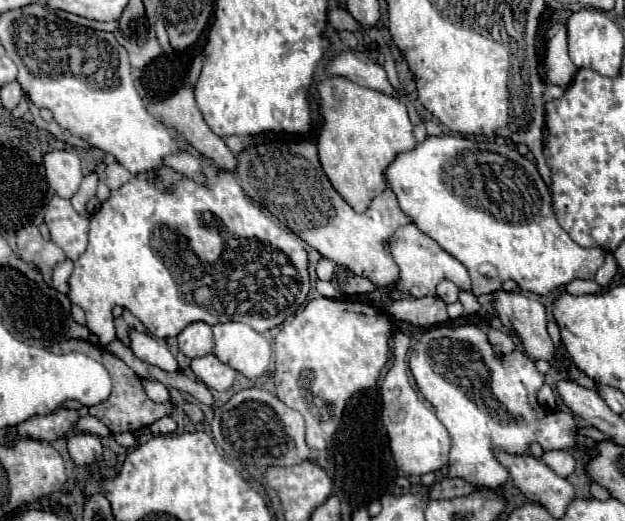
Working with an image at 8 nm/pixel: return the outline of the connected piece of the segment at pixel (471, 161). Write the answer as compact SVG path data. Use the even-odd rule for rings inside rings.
M460 134L428 136L424 142L416 144L410 152L402 152L394 158L390 168L386 168L386 182L402 204L402 212L410 216L412 224L418 224L426 236L430 236L438 246L460 260L472 278L474 296L490 294L500 288L504 280L512 278L524 292L550 294L560 286L570 284L574 278L594 280L596 270L602 266L606 250L602 248L580 248L558 224L552 212L552 198L546 184L538 174L538 168L508 146L498 146L496 142L478 142ZM482 264L492 264L498 270L496 278L480 274Z

